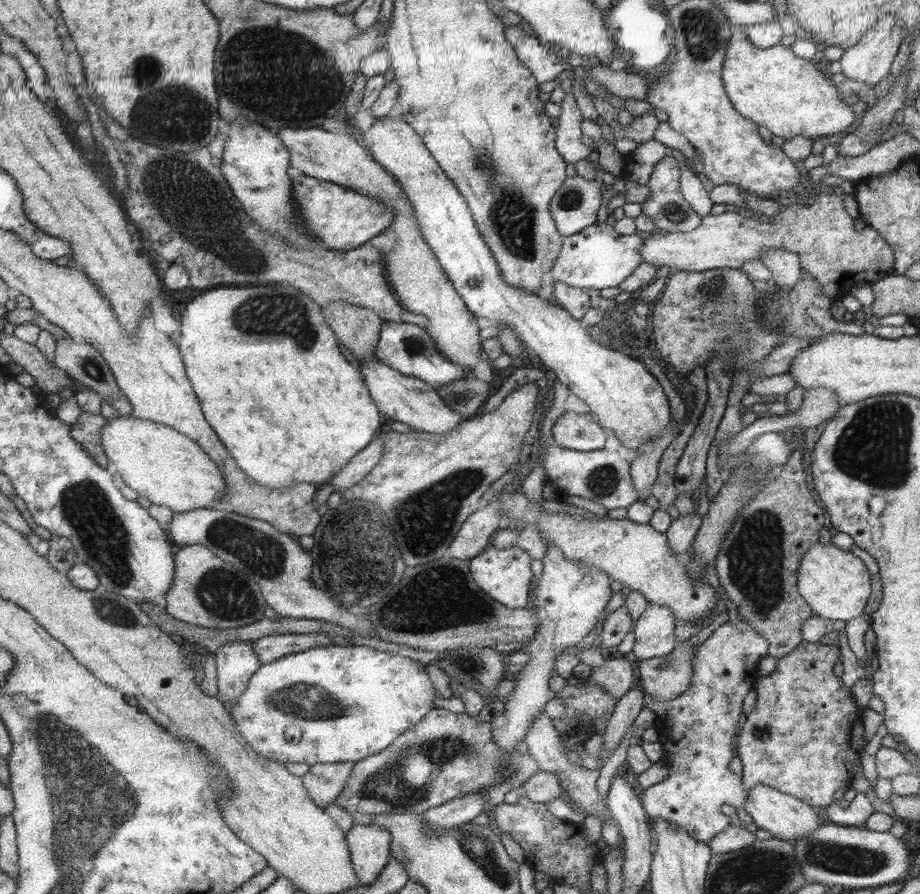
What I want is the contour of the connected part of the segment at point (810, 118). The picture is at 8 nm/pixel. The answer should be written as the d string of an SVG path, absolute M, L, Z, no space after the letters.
M733 28L726 41L727 52L721 74L723 75L724 89L732 101L736 111L756 122L759 126L769 131L771 136L783 138L786 141L794 137L805 137L807 139L829 137L844 131L853 122L853 112L848 104L843 103L837 90L825 80L825 76L818 68L815 68L808 60L797 58L790 48L783 45L775 45L761 50L748 41L742 28Z

